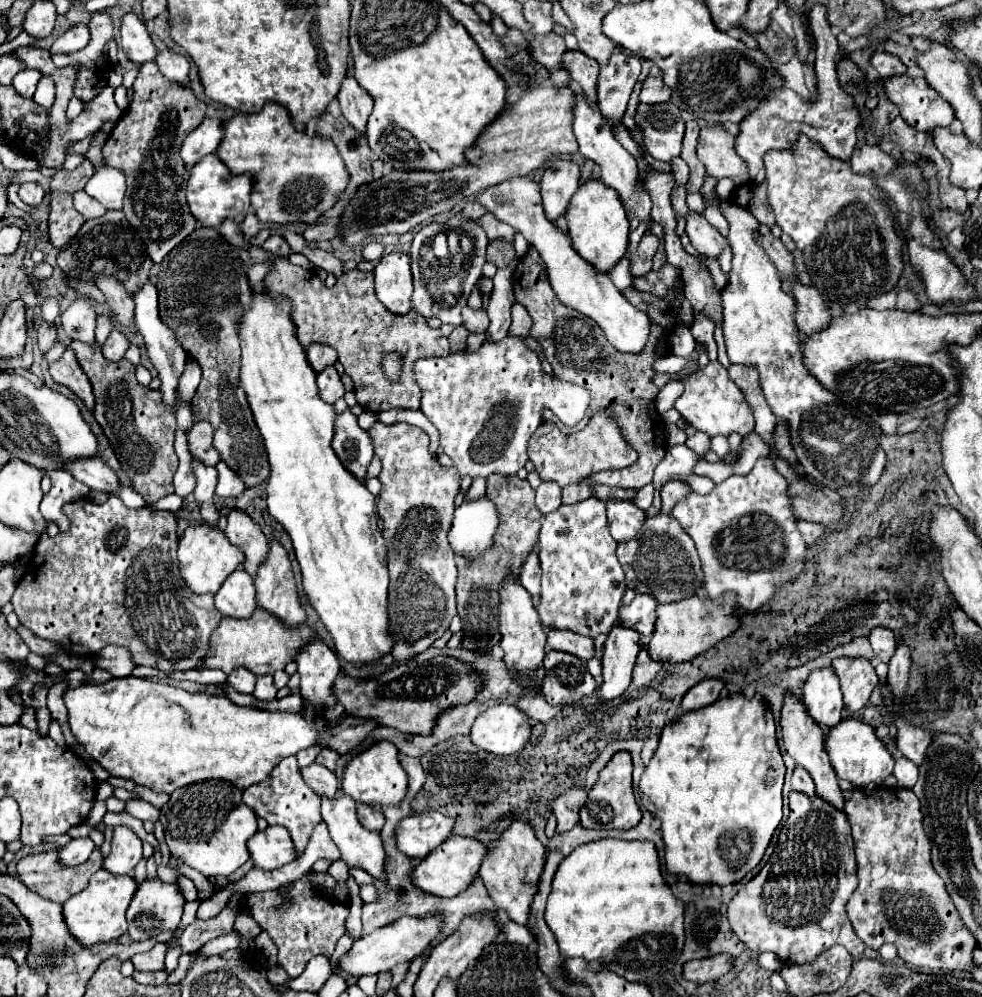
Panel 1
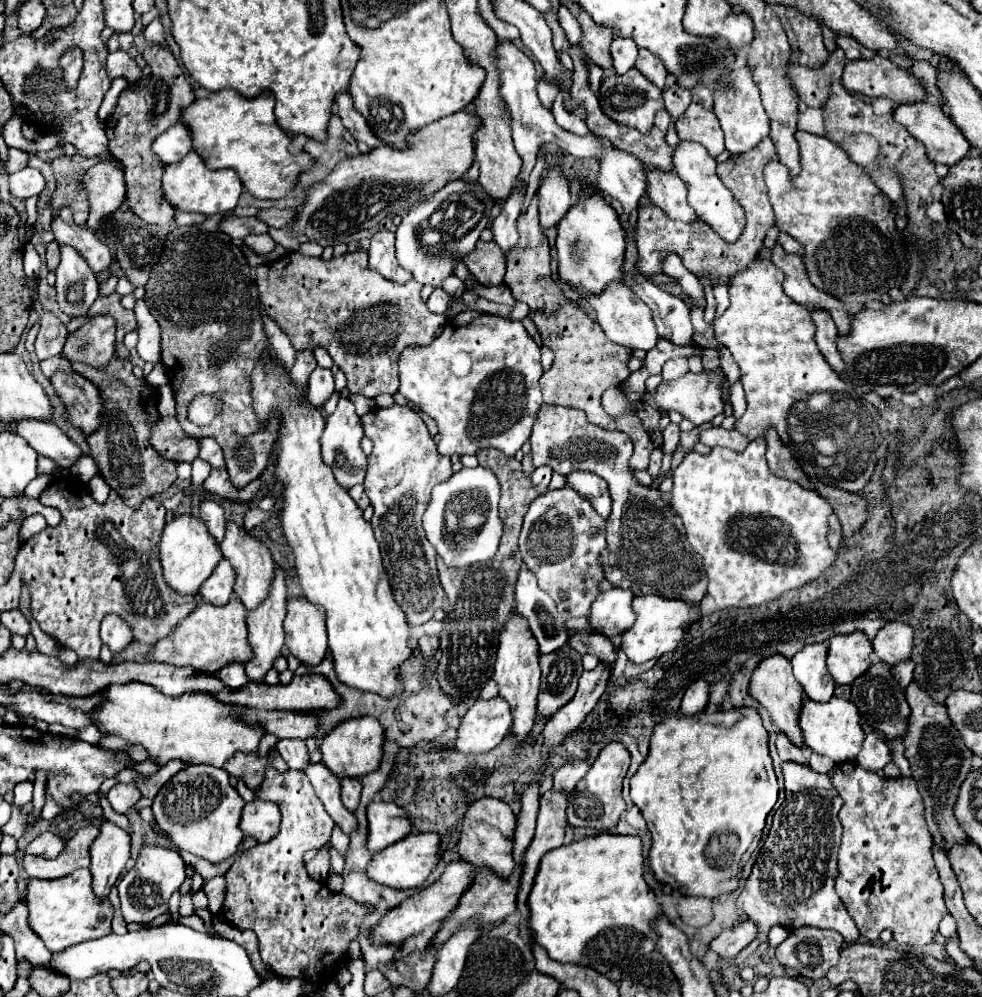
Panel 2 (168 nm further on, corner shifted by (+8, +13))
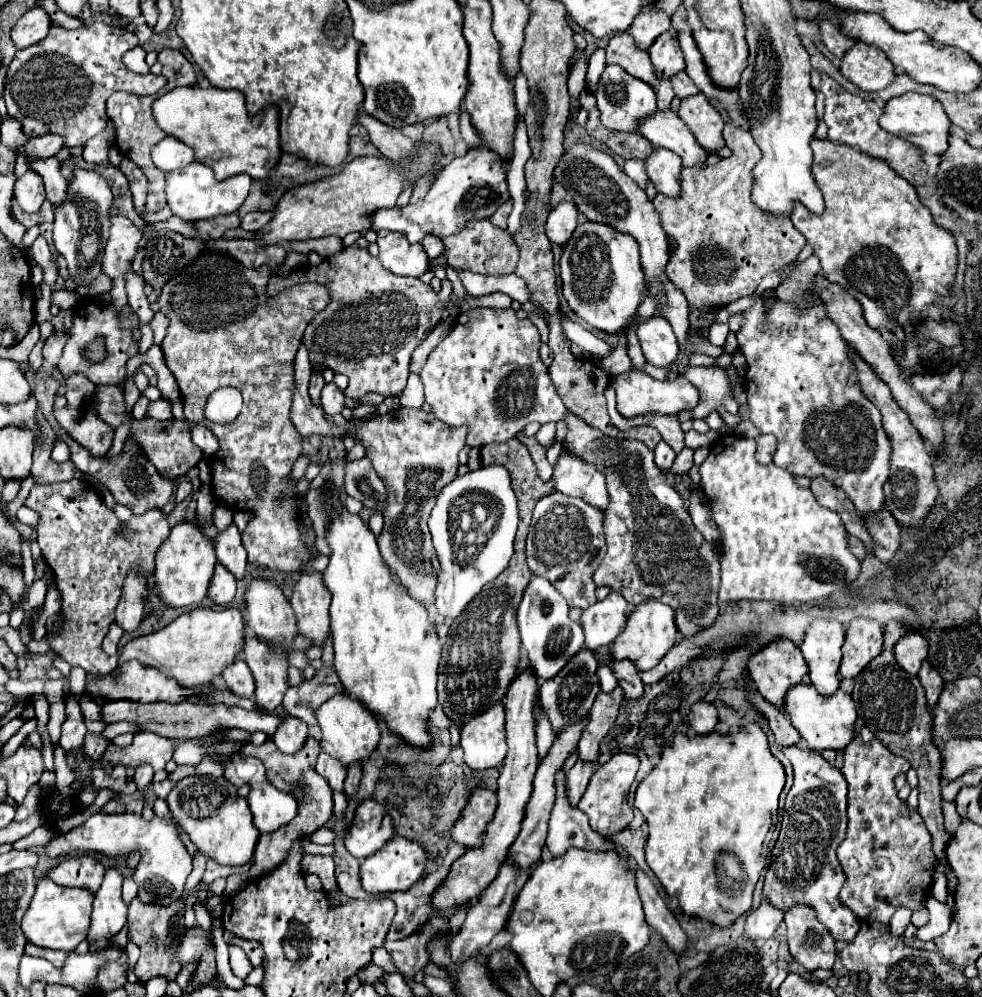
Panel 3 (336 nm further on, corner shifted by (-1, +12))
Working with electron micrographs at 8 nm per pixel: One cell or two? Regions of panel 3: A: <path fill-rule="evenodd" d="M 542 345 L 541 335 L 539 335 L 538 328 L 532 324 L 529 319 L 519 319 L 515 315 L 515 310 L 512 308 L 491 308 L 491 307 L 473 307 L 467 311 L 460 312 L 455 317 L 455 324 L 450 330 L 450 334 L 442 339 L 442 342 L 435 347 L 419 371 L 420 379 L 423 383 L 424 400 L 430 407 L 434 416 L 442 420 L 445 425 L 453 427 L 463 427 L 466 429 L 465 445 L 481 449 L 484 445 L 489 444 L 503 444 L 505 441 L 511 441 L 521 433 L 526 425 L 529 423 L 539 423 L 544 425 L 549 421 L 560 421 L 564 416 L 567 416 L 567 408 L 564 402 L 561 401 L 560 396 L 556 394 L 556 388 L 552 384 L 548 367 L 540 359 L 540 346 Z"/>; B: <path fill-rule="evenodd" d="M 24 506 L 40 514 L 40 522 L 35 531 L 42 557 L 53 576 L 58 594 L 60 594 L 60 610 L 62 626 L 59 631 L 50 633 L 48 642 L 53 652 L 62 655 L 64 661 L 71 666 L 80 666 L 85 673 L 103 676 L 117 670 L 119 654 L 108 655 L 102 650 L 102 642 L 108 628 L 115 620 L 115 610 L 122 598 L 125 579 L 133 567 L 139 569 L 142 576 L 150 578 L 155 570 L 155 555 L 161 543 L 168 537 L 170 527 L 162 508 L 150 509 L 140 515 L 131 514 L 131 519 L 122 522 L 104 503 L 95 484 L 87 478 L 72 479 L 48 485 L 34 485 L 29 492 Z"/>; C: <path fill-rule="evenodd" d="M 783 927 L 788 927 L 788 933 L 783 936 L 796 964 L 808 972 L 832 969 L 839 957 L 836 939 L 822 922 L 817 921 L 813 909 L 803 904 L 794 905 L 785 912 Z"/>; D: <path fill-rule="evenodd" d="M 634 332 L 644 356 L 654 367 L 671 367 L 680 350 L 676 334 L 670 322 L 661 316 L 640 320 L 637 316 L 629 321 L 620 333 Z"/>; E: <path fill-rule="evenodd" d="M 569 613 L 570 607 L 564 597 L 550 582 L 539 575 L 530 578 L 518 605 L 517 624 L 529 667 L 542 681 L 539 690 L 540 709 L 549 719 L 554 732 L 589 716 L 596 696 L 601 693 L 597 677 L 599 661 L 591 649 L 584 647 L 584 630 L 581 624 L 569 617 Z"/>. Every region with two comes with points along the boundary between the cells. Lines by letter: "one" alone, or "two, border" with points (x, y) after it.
A: one
B: one
C: one
D: one
E: two, border (584, 647), (573, 655), (553, 676), (542, 681)

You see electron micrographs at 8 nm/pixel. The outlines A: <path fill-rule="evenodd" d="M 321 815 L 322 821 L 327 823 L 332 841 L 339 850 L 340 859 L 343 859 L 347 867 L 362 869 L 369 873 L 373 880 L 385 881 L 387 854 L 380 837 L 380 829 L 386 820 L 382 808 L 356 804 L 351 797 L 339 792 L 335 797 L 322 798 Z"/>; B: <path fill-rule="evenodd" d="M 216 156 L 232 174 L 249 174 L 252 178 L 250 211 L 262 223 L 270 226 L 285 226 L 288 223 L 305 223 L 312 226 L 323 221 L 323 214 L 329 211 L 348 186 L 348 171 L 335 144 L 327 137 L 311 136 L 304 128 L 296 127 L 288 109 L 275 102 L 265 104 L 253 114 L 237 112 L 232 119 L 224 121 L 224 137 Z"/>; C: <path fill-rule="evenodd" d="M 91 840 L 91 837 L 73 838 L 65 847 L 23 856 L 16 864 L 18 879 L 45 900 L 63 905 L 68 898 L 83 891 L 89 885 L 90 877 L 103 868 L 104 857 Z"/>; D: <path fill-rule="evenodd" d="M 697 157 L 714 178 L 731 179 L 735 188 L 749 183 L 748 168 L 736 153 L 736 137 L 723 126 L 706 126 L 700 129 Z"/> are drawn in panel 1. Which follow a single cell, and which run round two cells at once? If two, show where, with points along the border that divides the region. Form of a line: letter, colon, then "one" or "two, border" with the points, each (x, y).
A: two, border (356, 804), (355, 809), (358, 821), (365, 828), (379, 832)
B: one
C: two, border (95, 847), (87, 860), (75, 865), (66, 865), (61, 861), (57, 856), (58, 848)
D: one

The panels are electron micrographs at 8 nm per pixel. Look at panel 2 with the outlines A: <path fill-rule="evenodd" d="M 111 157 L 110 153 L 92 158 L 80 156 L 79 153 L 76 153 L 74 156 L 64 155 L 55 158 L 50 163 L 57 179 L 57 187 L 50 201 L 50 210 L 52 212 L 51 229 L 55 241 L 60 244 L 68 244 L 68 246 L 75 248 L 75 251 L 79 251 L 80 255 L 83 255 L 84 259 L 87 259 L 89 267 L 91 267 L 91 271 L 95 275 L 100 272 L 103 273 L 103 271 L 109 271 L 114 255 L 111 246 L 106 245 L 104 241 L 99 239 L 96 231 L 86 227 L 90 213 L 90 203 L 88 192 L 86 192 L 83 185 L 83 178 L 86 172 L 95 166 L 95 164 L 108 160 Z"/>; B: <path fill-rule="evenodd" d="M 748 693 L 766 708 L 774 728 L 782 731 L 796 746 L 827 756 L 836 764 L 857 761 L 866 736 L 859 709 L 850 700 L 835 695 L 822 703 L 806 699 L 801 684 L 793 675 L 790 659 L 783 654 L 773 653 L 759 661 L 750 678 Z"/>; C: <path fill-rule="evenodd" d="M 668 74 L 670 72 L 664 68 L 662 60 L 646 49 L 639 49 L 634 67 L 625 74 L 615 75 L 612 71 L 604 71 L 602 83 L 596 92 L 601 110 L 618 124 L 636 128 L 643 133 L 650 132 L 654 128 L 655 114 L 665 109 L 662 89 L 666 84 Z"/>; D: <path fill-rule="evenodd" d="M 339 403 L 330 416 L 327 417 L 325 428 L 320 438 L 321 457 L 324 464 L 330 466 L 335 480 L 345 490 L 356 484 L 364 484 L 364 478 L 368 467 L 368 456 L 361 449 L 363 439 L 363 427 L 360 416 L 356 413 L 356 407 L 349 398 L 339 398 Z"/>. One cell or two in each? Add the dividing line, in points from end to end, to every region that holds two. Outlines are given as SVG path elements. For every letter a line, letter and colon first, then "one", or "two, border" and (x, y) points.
A: two, border (52, 213), (62, 206), (67, 206), (72, 212), (73, 220), (78, 225), (85, 227)
B: two, border (805, 698), (801, 702), (797, 719), (798, 728), (807, 749)
C: two, border (634, 66), (649, 81), (662, 88)
D: one

